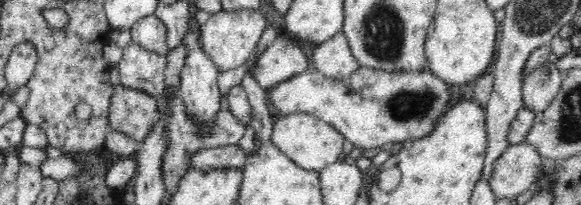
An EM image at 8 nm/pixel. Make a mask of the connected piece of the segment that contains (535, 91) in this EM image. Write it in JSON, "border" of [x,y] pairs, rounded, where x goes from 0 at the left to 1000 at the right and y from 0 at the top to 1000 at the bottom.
{"border":[[[945,302],[916,341],[905,376],[898,415],[900,502],[921,551],[938,537],[952,498],[971,390],[957,312]]]}

